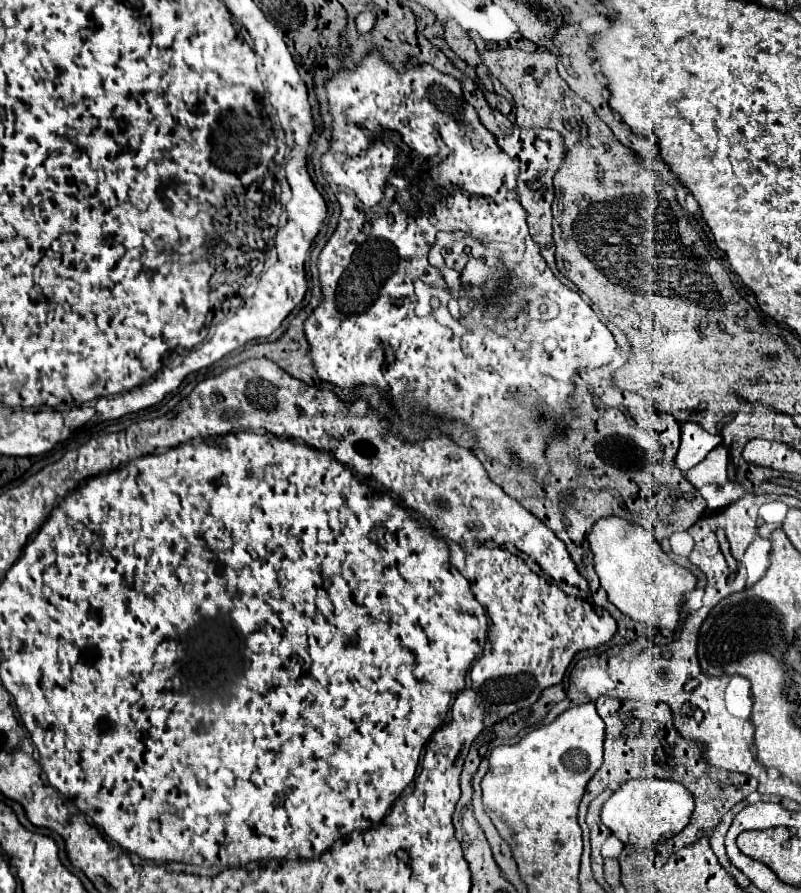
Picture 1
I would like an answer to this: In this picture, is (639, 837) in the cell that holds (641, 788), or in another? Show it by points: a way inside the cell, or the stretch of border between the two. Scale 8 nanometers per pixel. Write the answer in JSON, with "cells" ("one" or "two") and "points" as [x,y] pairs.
{"cells":"one","points":[[631,819]]}

